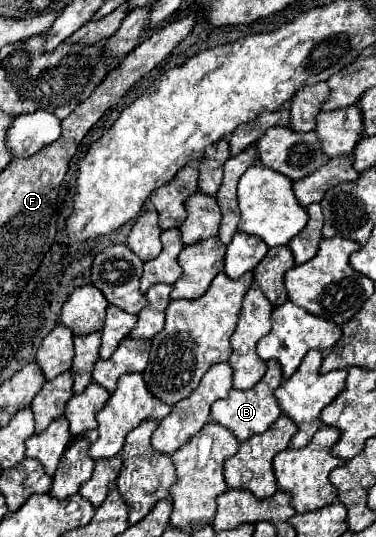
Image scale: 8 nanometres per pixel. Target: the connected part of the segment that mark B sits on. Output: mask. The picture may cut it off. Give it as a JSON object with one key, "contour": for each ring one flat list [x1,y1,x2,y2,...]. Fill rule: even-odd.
{"contour":[[270,360,268,362,268,372,264,374,264,378,250,390,230,390,228,398,224,400,218,400,212,404,212,420,226,426,240,442,248,440,250,436,254,434,262,434,264,430,270,428,270,424,282,414,276,398,274,398,274,390,282,384,282,370,280,370,280,364,276,360]]}

